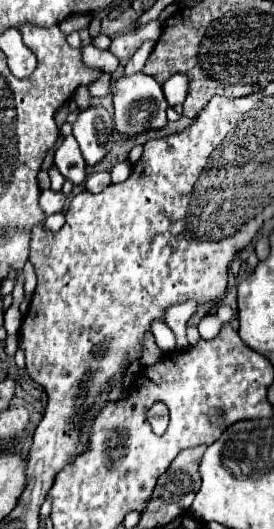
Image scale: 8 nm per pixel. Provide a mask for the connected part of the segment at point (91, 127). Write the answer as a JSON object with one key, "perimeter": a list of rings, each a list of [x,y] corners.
{"perimeter":[[[100,104],[80,110],[72,128],[72,134],[78,140],[88,166],[100,162],[114,146],[114,122],[112,116]]]}

